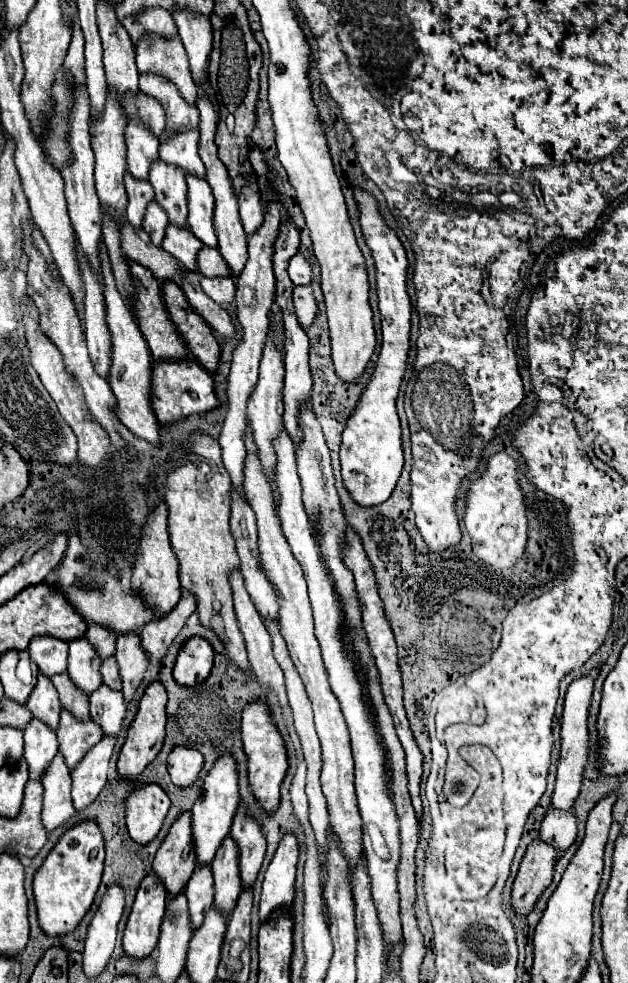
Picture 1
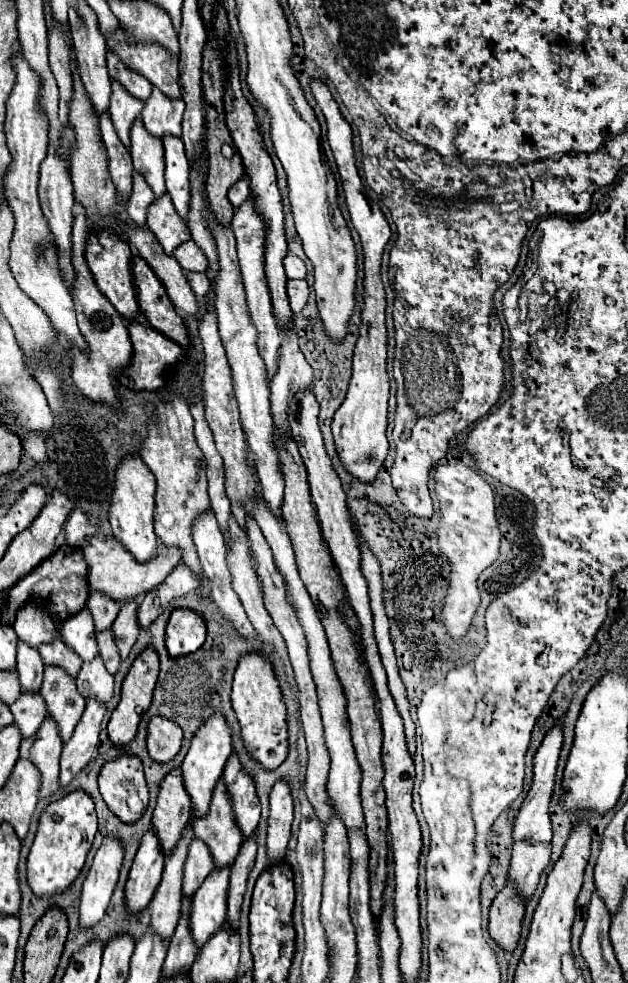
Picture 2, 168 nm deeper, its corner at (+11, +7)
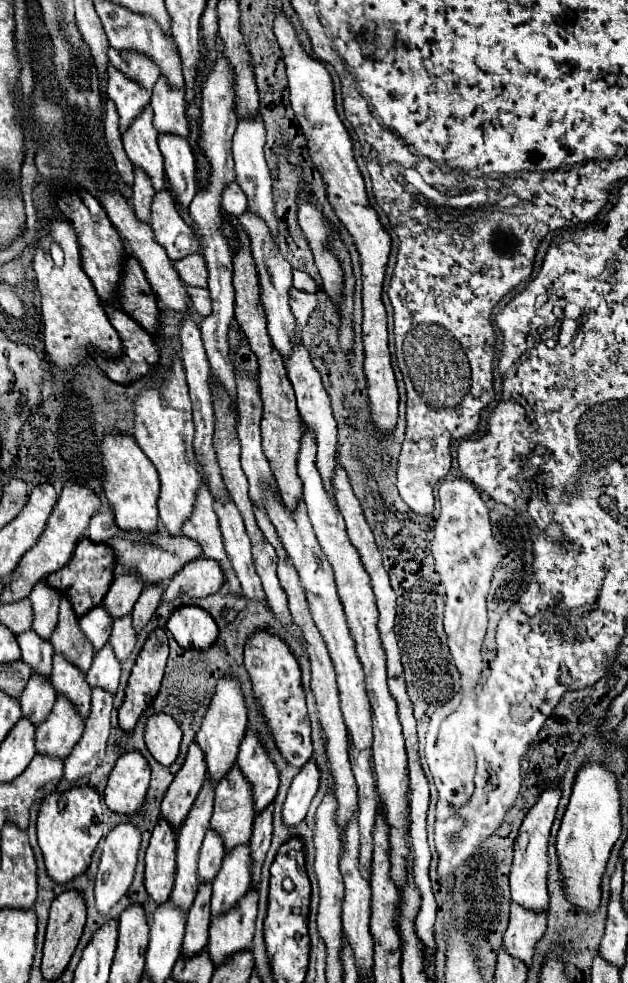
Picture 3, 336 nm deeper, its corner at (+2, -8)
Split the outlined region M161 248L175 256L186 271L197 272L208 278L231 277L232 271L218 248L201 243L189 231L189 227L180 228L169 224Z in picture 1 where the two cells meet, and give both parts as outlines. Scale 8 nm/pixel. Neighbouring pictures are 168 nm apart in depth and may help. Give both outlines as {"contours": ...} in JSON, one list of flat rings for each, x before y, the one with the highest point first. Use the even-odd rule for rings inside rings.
{"contours":[[[169,224,161,248,171,256,175,256,176,260,181,262,184,270,197,272,198,252,204,245,201,240,196,239,192,231,189,231,189,227,180,228]],[[204,245,198,252,197,273,208,276,208,278,214,278,231,277,232,271,217,247,212,248]]]}

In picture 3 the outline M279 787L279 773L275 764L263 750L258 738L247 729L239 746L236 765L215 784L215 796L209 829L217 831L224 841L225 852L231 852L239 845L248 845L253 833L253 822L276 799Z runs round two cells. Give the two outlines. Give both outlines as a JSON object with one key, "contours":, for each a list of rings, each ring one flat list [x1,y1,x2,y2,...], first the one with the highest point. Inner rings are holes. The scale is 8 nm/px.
{"contours":[[[249,729,239,746,236,765,250,784,255,813,262,812,276,799,279,773,258,738]],[[237,765,233,766,230,772,215,784,214,792,214,807,209,829,219,833,224,841,226,853,231,852,239,845,248,845,253,833,253,822,257,813,254,811,250,784,244,779]]]}

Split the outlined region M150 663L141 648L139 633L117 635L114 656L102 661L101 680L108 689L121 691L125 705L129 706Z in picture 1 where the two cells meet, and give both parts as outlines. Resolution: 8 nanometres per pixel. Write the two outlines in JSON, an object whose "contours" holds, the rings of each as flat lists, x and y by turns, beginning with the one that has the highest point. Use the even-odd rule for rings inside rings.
{"contours":[[[139,633,117,635,115,654,117,668,122,680,122,695,125,705,129,706,144,679,147,667,151,663,141,648]],[[114,657,103,660,99,672,105,687,112,691,122,691,122,680]]]}

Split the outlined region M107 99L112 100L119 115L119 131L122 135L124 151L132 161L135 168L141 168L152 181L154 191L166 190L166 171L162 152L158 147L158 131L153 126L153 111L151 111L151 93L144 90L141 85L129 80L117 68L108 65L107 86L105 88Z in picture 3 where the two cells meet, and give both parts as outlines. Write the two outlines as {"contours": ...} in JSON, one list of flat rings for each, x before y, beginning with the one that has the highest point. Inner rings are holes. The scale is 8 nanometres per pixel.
{"contours":[[[108,65,107,68,105,90,107,99,112,100,116,105,119,115,119,131,123,135,132,122,138,119,143,109,150,107,151,93,136,82,129,80,112,65]],[[146,107,122,135,124,151,135,168,141,168,152,181,154,191,166,190,166,171,158,147,158,131,153,126,153,111]]]}

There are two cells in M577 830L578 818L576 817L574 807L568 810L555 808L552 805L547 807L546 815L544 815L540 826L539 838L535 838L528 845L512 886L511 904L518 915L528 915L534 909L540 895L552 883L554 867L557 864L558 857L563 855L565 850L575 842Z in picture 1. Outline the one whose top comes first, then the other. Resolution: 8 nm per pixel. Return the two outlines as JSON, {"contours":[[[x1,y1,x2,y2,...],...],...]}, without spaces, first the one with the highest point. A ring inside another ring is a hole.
{"contours":[[[550,805,540,826,539,839,554,844,561,856,575,842,577,830,574,807,564,810]],[[539,838,528,845,512,886,513,909,518,915,528,915,552,883,557,859,560,857,554,844]]]}

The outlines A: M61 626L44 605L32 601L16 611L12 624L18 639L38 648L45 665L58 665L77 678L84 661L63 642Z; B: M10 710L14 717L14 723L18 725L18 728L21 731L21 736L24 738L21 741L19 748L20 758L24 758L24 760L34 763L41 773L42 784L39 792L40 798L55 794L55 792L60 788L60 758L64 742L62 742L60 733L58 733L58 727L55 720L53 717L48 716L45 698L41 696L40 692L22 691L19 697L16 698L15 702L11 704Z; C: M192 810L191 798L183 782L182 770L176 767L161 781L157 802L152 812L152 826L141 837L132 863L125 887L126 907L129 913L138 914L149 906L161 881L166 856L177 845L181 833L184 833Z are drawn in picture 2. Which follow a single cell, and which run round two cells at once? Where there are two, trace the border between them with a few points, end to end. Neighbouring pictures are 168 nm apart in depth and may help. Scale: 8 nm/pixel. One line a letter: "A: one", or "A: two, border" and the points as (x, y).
A: two, border (54, 618), (54, 636), (37, 647)
B: two, border (48, 716), (35, 732), (24, 738)
C: two, border (152, 826), (159, 844), (166, 855)

